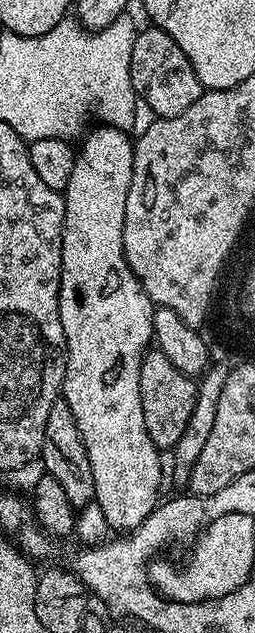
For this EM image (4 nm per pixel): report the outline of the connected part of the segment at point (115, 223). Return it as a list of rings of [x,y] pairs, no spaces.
[[[102,124],[96,127],[91,135],[88,133],[82,139],[83,150],[81,146],[75,155],[73,176],[69,176],[63,199],[65,220],[59,315],[63,334],[67,337],[67,371],[63,374],[61,398],[69,404],[73,420],[77,420],[77,432],[81,432],[85,452],[89,452],[95,485],[94,501],[104,512],[112,531],[130,532],[155,511],[161,498],[159,485],[163,478],[165,482],[165,466],[159,463],[161,452],[153,440],[149,440],[145,412],[141,412],[141,360],[155,336],[153,316],[156,307],[137,276],[133,276],[123,247],[125,196],[133,180],[133,142],[122,130]]]

